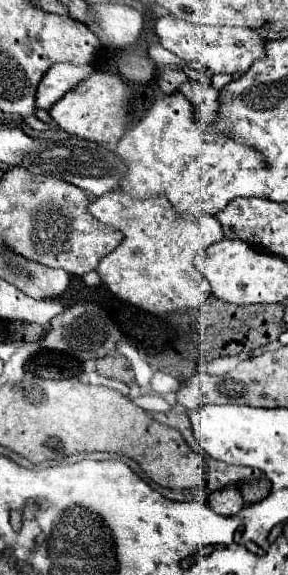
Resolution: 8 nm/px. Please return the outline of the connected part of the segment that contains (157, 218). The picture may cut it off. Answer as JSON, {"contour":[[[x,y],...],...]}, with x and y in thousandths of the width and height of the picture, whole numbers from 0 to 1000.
{"contour":[[[410,334],[326,344],[306,355],[306,369],[424,407],[417,428],[368,442],[333,463],[354,494],[410,522],[521,546],[563,546],[597,539],[694,536],[694,529],[729,518],[729,494],[715,483],[688,480],[667,452],[688,438],[708,438],[722,428],[778,417],[771,393],[750,379],[708,372],[694,383],[653,383],[604,372],[604,362],[563,341],[451,348],[438,337]]]}

